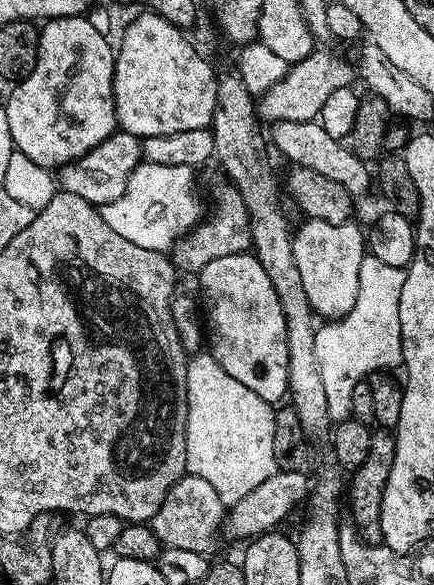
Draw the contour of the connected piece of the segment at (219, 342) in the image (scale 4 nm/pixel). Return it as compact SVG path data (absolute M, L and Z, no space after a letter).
M255 253L227 254L210 260L198 271L200 290L208 301L206 318L212 321L210 353L221 370L234 376L262 400L276 404L288 393L290 352L286 342L286 320L278 292L260 266Z

